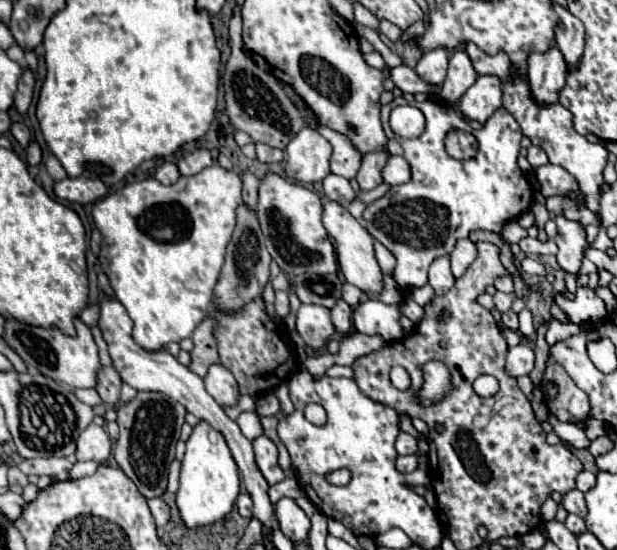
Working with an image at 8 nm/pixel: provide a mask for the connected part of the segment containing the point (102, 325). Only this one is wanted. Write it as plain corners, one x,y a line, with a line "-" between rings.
100,290
100,318
98,318
98,328
102,332
102,338
108,344
108,352
112,358
112,366
118,370
120,378
132,386
134,390
156,390
162,394
168,394
172,398
176,398
190,414
194,414
198,420
208,420
216,430
220,430
232,450
232,456
240,468
240,474
244,478
244,484
252,496
254,502
254,516
260,518
262,524
270,526
270,530
278,528
276,516
272,512
272,504
268,500
266,488
268,482
262,478
262,472
258,470
256,462
254,462
254,452
252,452
252,442
240,432
240,426
230,420
226,416
226,412
216,404
216,400
206,392
204,380
196,374
192,374
184,364
180,364
170,352
166,350
158,350
158,354
150,354
148,350
142,350
142,346
138,346
132,338
132,322
130,316
126,314
126,308
116,300
116,298
108,298
102,290

